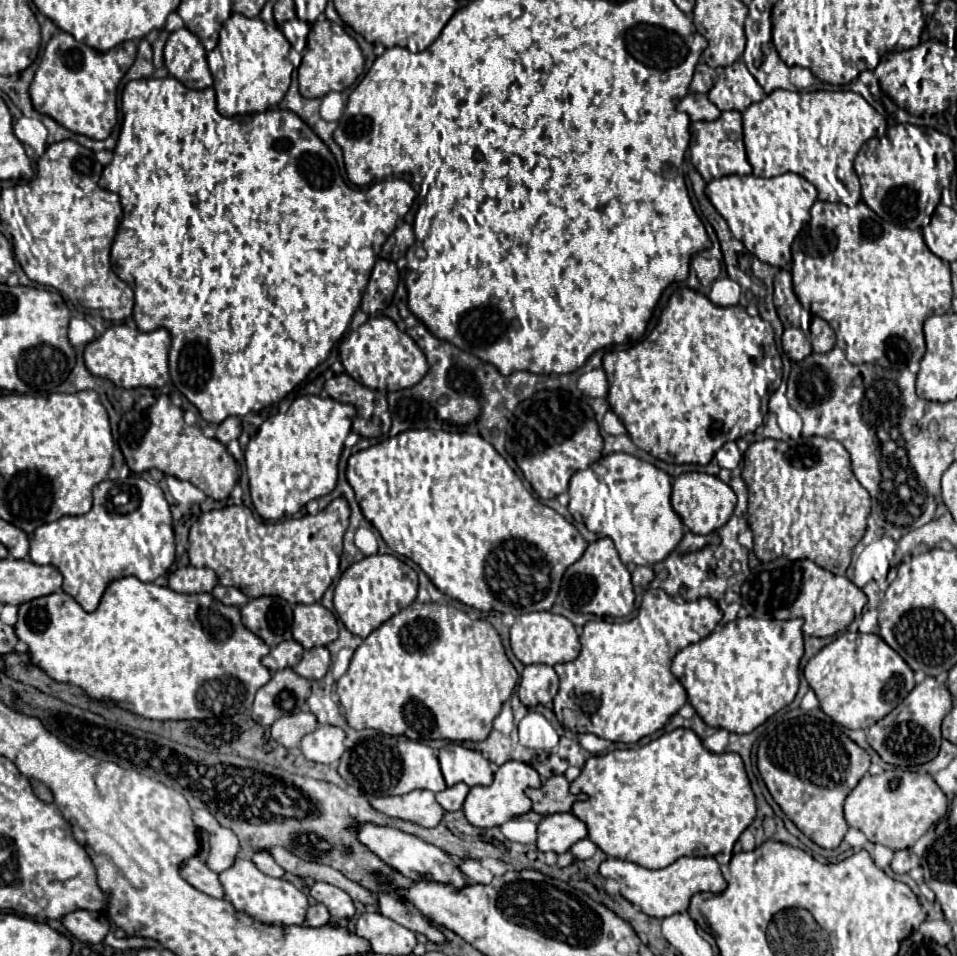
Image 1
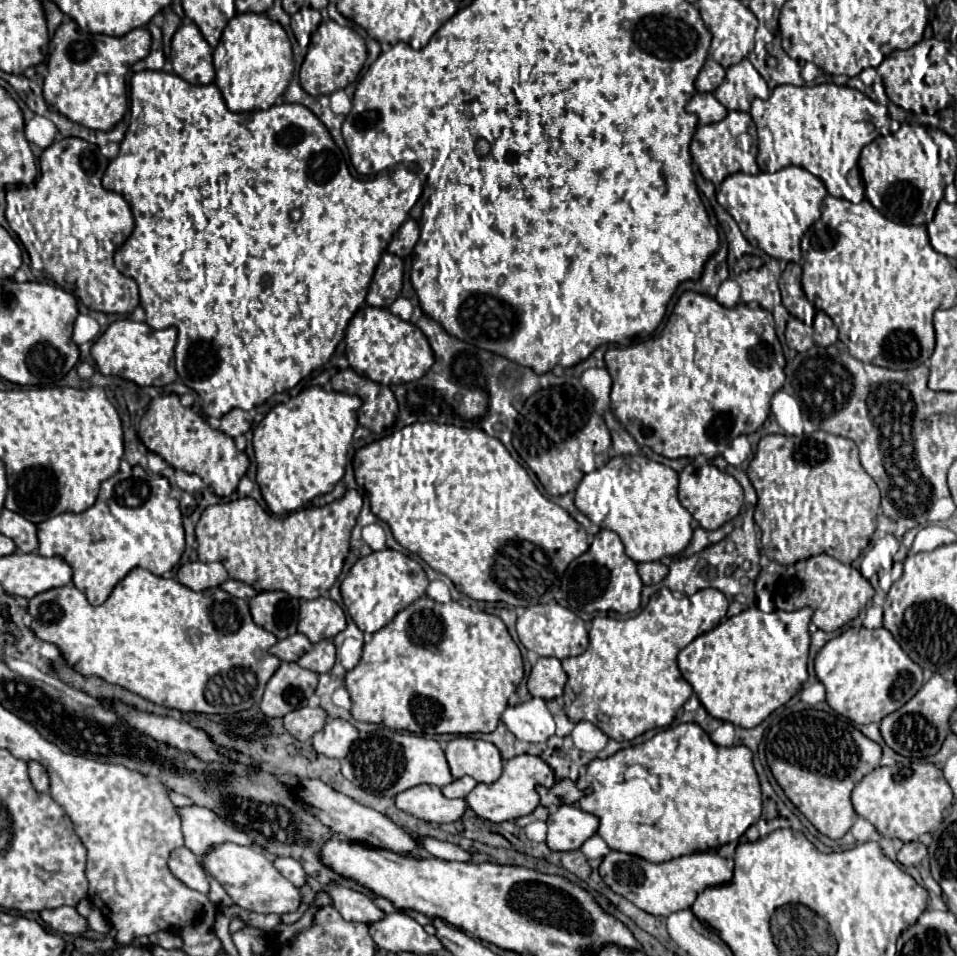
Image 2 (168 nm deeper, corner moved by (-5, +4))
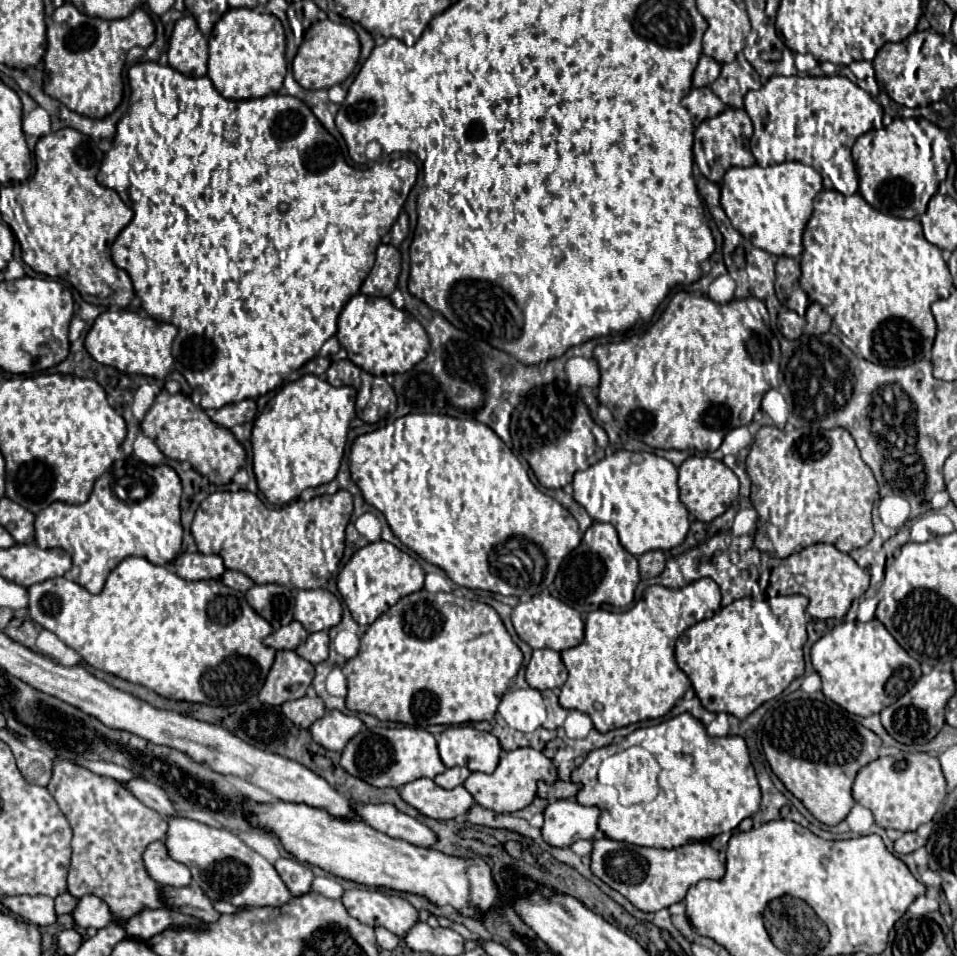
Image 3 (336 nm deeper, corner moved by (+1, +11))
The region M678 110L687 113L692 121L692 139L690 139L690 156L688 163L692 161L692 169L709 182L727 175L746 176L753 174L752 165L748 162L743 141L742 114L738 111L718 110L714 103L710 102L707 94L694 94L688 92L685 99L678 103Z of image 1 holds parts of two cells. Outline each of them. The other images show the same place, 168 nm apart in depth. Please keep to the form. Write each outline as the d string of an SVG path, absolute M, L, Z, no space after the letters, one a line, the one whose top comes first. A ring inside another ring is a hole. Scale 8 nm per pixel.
M688 92L685 99L678 103L678 110L687 113L692 122L716 121L721 114L718 107L710 102L707 94L694 94L691 92Z
M738 111L721 112L716 121L692 122L692 139L690 139L690 156L688 163L692 161L692 169L709 182L727 175L746 176L753 174L752 165L748 162L743 141L742 114Z

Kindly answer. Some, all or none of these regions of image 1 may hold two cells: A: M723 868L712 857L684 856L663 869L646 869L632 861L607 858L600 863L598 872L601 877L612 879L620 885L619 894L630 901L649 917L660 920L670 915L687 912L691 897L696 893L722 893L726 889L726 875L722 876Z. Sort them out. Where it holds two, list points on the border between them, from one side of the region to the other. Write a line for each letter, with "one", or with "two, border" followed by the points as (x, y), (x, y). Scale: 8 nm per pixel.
A: one

